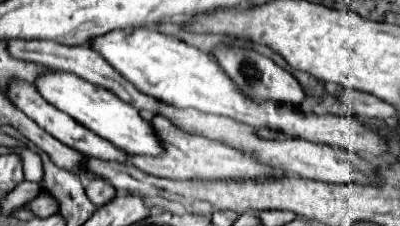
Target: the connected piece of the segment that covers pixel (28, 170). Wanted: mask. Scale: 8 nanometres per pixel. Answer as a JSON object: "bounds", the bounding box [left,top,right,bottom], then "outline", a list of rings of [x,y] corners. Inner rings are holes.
{"bounds":[17,149,43,185],"outline":[[[17,149],[17,151],[21,153],[21,159],[23,159],[25,179],[41,185],[41,181],[43,181],[43,163],[41,163],[41,157],[37,153],[33,153],[31,149]]]}

